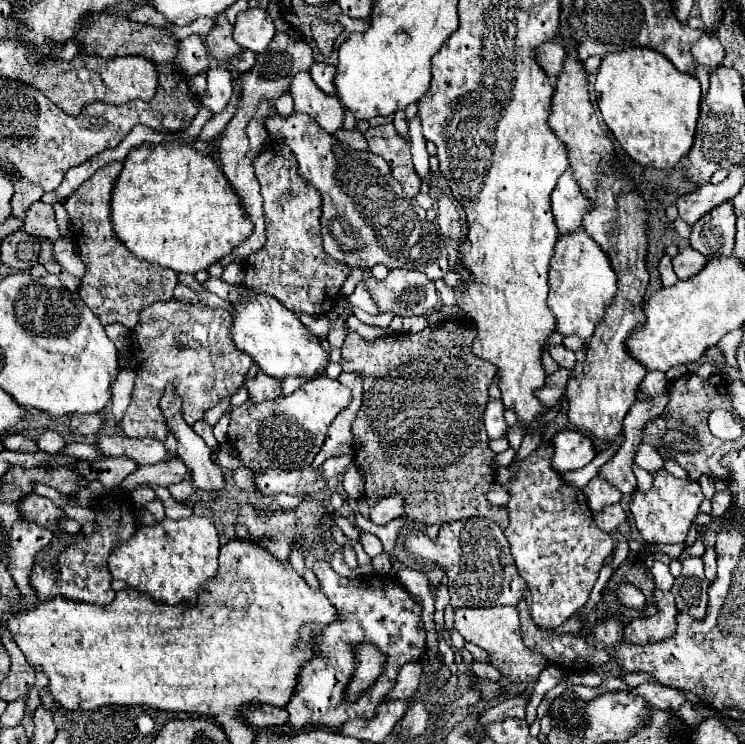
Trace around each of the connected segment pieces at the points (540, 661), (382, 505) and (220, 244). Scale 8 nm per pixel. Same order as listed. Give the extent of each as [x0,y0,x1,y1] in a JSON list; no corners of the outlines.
[[455,606,547,682],[371,496,403,524],[111,142,251,274]]

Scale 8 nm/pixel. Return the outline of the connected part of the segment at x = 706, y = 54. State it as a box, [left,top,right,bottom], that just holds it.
[691,32,725,68]

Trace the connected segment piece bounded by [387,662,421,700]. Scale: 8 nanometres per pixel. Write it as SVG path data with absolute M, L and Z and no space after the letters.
M409 664L403 666L397 678L397 686L393 688L393 692L389 694L387 700L395 700L395 698L411 698L415 694L415 690L421 684L421 664Z

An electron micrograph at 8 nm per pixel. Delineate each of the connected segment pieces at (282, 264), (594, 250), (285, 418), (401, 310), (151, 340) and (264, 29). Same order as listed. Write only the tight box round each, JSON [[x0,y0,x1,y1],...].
[[243,144,349,316],[547,232,617,340],[227,376,349,470],[363,268,437,316],[121,300,253,440],[233,8,275,52]]

